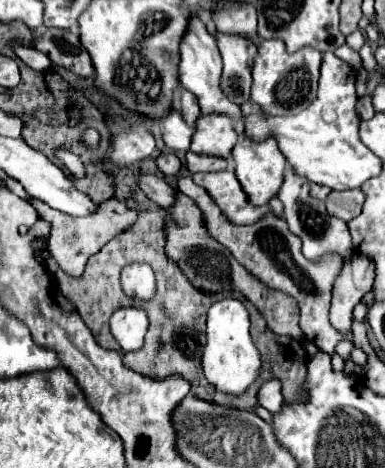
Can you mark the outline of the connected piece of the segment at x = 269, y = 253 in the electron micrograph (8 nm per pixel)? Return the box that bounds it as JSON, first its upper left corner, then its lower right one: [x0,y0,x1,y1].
[178,177,354,355]

